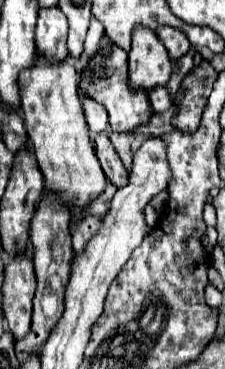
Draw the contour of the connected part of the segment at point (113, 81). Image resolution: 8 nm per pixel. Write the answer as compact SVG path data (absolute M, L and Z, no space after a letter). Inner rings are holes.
M116 44L112 46L112 50L108 54L102 54L100 50L90 58L90 62L86 64L86 68L80 74L78 80L78 88L92 100L104 104L106 112L108 112L108 124L112 128L112 132L132 132L134 128L148 124L148 120L152 118L152 106L150 100L144 92L130 92L128 88L128 54L118 48Z

